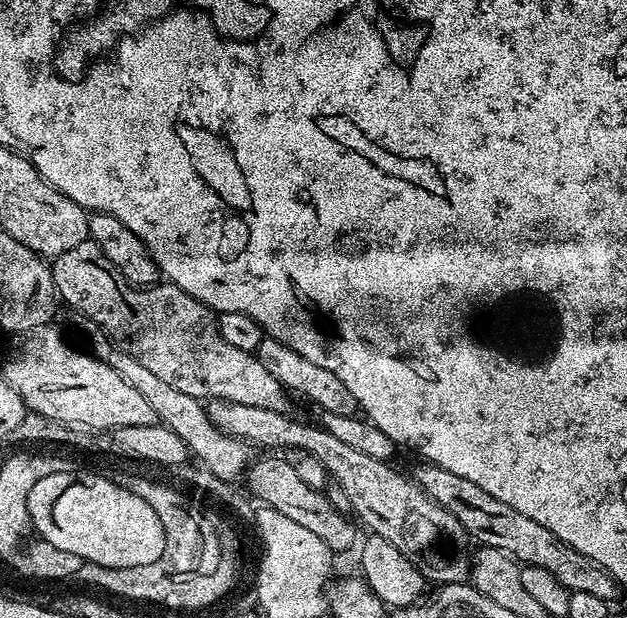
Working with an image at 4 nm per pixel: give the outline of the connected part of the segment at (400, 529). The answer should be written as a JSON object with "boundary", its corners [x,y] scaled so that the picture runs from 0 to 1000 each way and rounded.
{"boundary":[[[337,647],[329,654],[335,681],[352,699],[391,712],[407,727],[443,728],[463,725],[469,731],[498,735],[517,754],[522,772],[531,773],[560,812],[561,830],[579,850],[590,853],[595,866],[617,874],[638,896],[644,896],[665,919],[671,919],[681,940],[694,947],[735,945],[750,939],[753,917],[753,875],[740,851],[708,825],[652,769],[633,764],[627,749],[587,741],[574,728],[537,712],[506,684],[485,686],[467,680],[456,667],[419,663],[411,657],[383,657],[383,650]]]}

